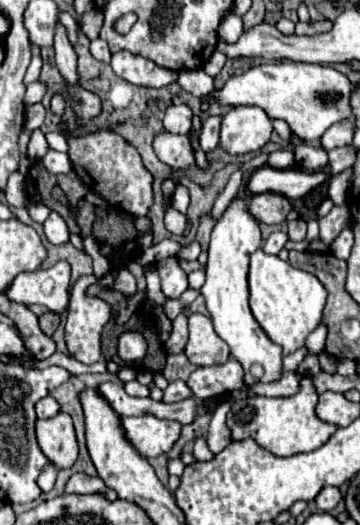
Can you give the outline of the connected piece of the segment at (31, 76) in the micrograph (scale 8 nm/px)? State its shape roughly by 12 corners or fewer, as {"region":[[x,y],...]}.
{"region":[[34,56],[26,76],[24,84],[36,82],[40,78],[42,58]]}

